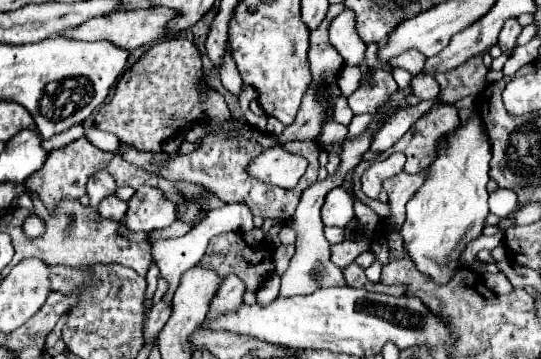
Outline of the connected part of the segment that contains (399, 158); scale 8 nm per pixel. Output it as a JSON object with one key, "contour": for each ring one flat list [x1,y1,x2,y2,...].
{"contour":[[394,153,390,155,386,160,378,162,378,164,372,164,364,176,362,176,362,190,368,198,378,198,380,202,388,200,384,188,382,188,382,182,398,172,402,172,402,166,404,166,406,157,402,153]]}

